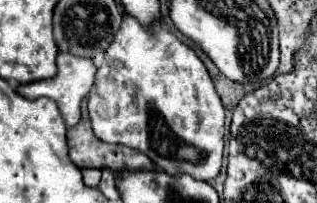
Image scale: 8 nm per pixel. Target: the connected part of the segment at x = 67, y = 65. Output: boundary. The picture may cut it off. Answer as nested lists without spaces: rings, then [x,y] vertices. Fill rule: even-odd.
[[[60,53],[58,59],[58,73],[52,79],[44,79],[44,81],[36,81],[30,85],[18,85],[18,93],[22,93],[26,99],[38,99],[38,97],[48,97],[54,99],[62,111],[62,117],[66,121],[68,127],[76,125],[78,119],[81,119],[81,103],[82,99],[88,95],[92,83],[94,83],[94,75],[96,75],[96,67],[92,63],[92,59],[86,57],[76,57],[72,53]]]

